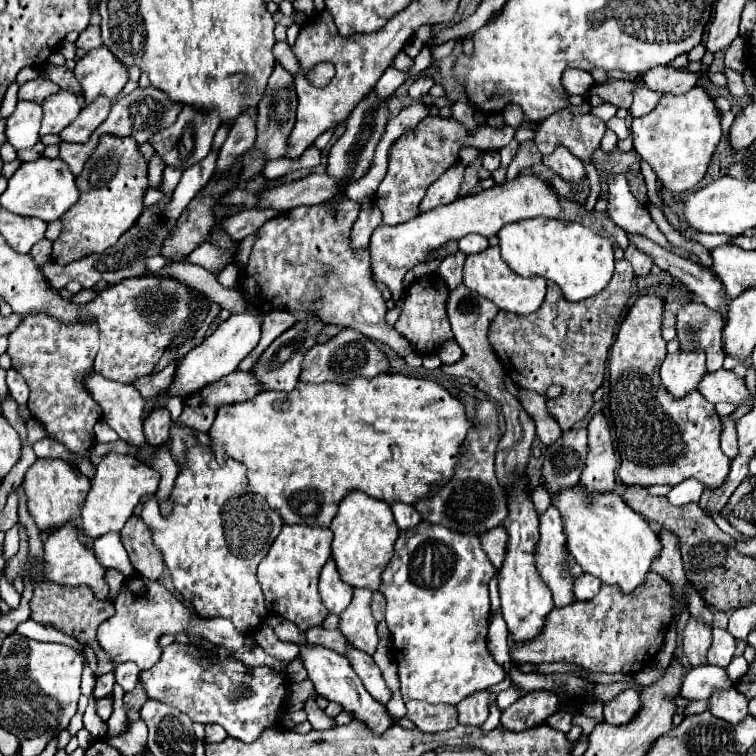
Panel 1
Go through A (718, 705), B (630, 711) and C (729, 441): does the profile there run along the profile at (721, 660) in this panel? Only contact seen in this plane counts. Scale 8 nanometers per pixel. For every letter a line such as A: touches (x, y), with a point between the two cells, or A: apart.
A: apart
B: apart
C: apart

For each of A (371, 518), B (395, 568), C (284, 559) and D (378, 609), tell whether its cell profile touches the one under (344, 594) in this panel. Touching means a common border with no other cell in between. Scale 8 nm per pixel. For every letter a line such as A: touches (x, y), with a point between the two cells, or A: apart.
A: touches (339, 574)
B: apart
C: touches (317, 586)
D: apart

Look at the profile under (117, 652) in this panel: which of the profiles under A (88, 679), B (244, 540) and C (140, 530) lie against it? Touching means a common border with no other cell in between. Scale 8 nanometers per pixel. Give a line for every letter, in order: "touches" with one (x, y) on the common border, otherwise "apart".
A: apart
B: touches (223, 617)
C: touches (147, 578)

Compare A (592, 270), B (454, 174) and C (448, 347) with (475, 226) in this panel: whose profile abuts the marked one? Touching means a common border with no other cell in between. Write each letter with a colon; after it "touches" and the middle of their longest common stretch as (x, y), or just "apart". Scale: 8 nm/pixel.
A: touches (527, 218)
B: touches (438, 206)
C: apart

